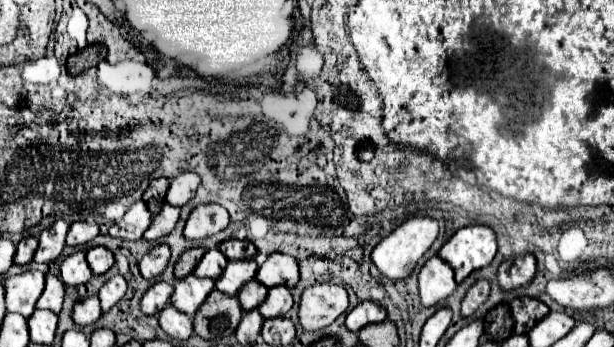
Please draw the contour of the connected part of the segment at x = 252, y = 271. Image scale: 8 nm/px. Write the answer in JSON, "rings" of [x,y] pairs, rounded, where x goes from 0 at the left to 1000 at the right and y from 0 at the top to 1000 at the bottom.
{"rings":[[[414,746],[407,752],[371,752],[365,787],[352,804],[352,833],[371,850],[384,850],[397,816],[417,798],[420,764]]]}

